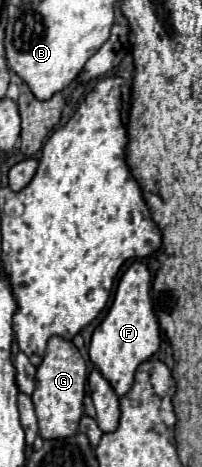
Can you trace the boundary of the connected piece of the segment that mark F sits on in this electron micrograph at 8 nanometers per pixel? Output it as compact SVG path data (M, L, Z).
M134 261L122 273L112 307L92 333L88 349L90 361L110 381L118 397L122 397L130 391L138 365L144 363L148 357L152 357L158 351L158 347L160 347L160 329L150 301L150 271L144 263Z

